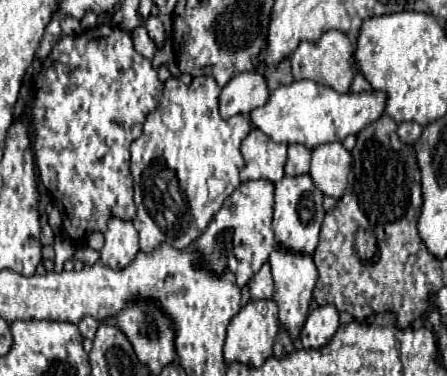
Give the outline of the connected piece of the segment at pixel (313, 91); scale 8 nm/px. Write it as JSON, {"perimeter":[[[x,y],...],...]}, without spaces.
{"perimeter":[[[299,80],[289,86],[279,86],[269,94],[269,102],[249,114],[249,120],[273,142],[281,144],[303,144],[309,150],[329,144],[343,142],[347,136],[357,134],[369,122],[377,120],[385,110],[383,92],[361,92],[361,94],[339,94],[329,86],[315,84],[313,80]]]}

